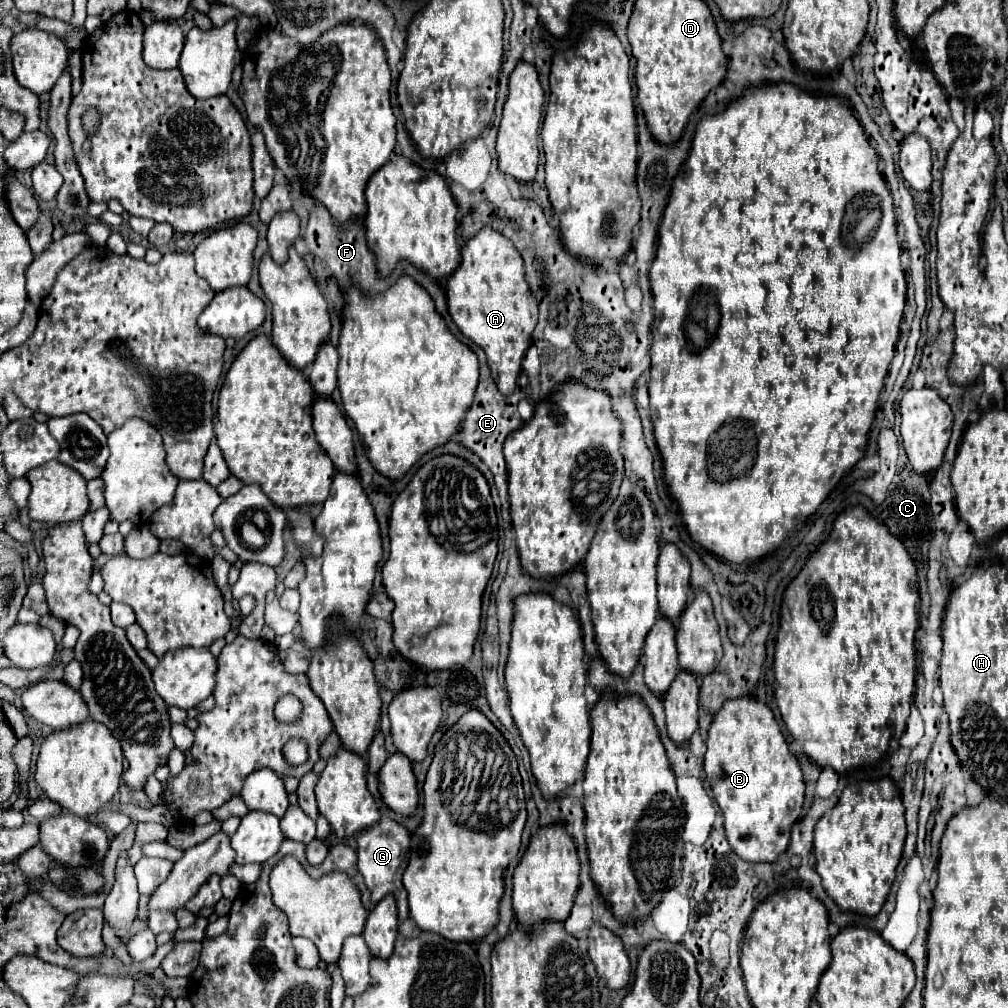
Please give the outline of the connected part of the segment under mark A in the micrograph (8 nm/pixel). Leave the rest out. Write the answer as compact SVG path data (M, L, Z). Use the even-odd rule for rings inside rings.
M485 225L473 239L467 241L463 247L463 259L457 271L447 279L447 303L449 303L449 313L455 321L455 325L461 329L461 333L477 343L485 355L487 363L491 369L491 375L503 395L511 395L517 385L517 377L521 373L521 361L533 343L531 335L537 325L537 301L525 281L525 269L523 269L523 259L515 245L505 239L501 233L493 231L489 225Z

